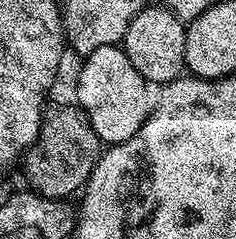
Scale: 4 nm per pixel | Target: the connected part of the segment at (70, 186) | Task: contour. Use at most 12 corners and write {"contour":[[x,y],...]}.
{"contour":[[80,106],[42,117],[25,151],[28,189],[69,200],[103,143]]}

